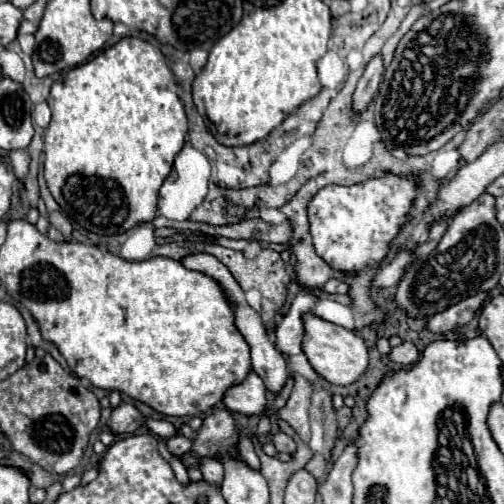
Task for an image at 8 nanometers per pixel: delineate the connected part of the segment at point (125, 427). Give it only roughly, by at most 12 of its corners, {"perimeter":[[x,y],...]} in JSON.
{"perimeter":[[119,404],[109,420],[115,434],[133,434],[143,424],[133,404]]}

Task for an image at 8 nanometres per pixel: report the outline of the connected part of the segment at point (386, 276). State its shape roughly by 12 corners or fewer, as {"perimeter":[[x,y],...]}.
{"perimeter":[[399,252],[373,280],[373,290],[395,286],[413,252]]}

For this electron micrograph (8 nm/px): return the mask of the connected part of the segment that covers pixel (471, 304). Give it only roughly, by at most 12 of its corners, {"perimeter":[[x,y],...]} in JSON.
{"perimeter":[[487,292],[469,296],[431,316],[435,334],[469,324],[481,310]]}

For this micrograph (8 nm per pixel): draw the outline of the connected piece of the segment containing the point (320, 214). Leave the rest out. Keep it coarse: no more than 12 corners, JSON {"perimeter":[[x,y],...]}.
{"perimeter":[[415,182],[325,186],[309,204],[315,252],[339,270],[379,264]]}

